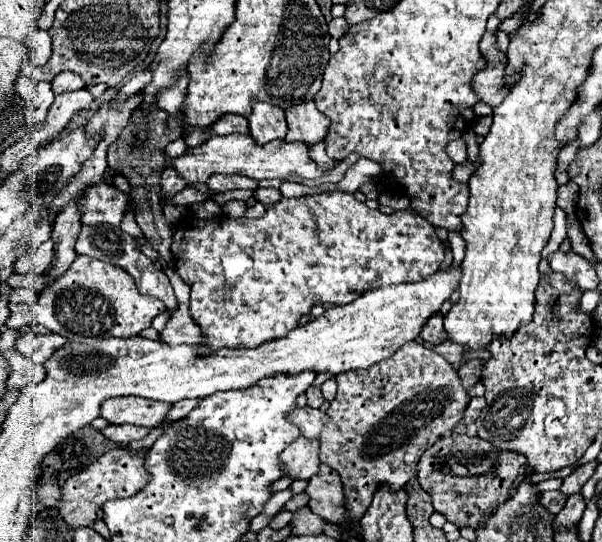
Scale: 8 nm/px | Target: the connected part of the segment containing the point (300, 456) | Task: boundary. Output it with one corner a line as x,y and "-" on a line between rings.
298,437
280,453
280,461
284,467
284,477
292,481
308,481
320,467
318,441

